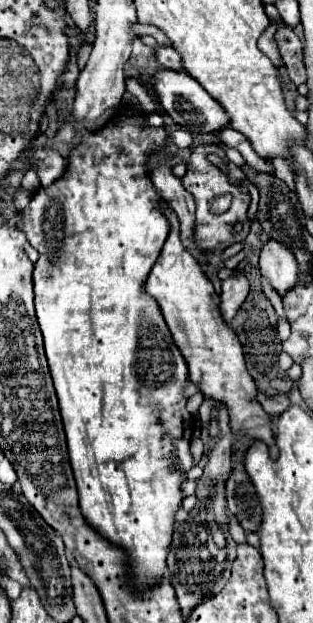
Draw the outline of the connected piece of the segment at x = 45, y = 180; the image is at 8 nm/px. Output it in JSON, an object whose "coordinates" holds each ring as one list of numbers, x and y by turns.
{"coordinates":[[41,148,33,154,29,150,25,150,23,156,29,156,31,164,37,160,37,174,39,174,41,186,51,186,67,170,67,162,61,158,61,154,57,150,51,150,51,148]]}

